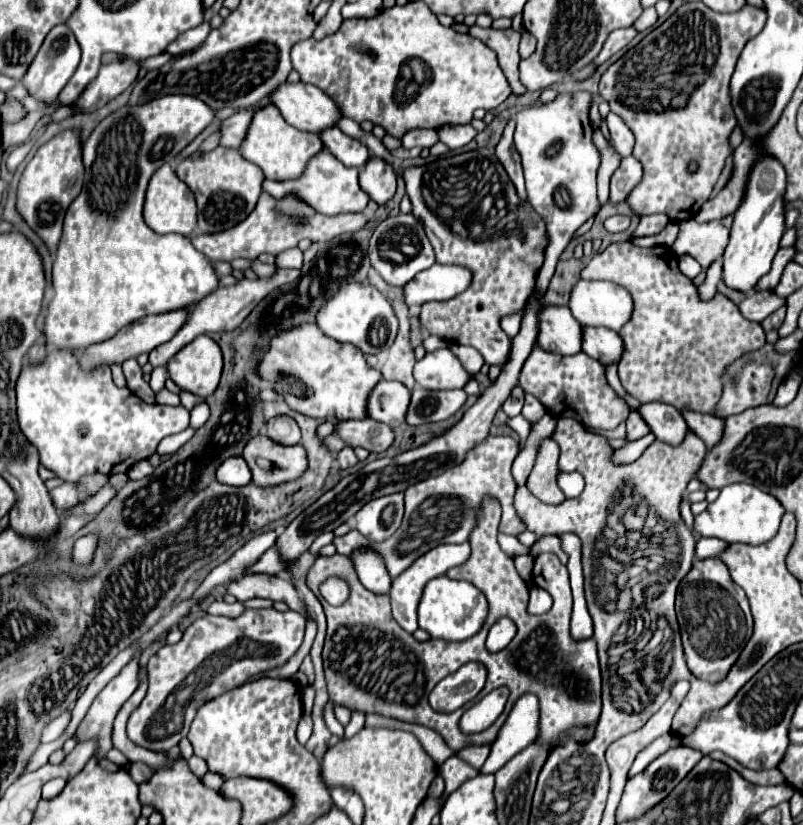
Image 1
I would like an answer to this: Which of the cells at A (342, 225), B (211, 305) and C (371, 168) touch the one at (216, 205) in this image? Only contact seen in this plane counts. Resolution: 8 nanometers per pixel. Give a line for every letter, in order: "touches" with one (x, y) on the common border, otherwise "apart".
A: touches (236, 223)
B: apart
C: apart

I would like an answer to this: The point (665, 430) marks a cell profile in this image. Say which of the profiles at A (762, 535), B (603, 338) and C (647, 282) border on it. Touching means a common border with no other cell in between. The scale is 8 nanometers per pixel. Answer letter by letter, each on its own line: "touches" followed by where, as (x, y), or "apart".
A: apart
B: apart
C: touches (663, 403)

